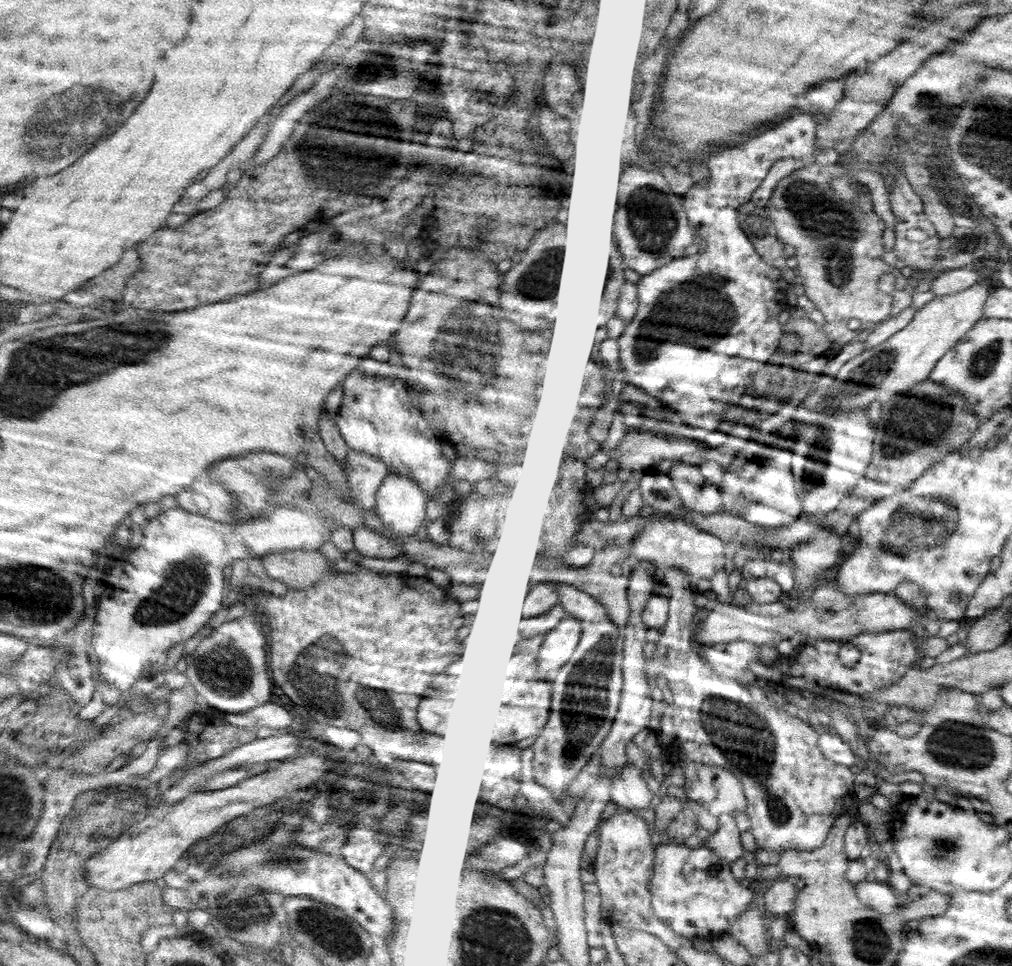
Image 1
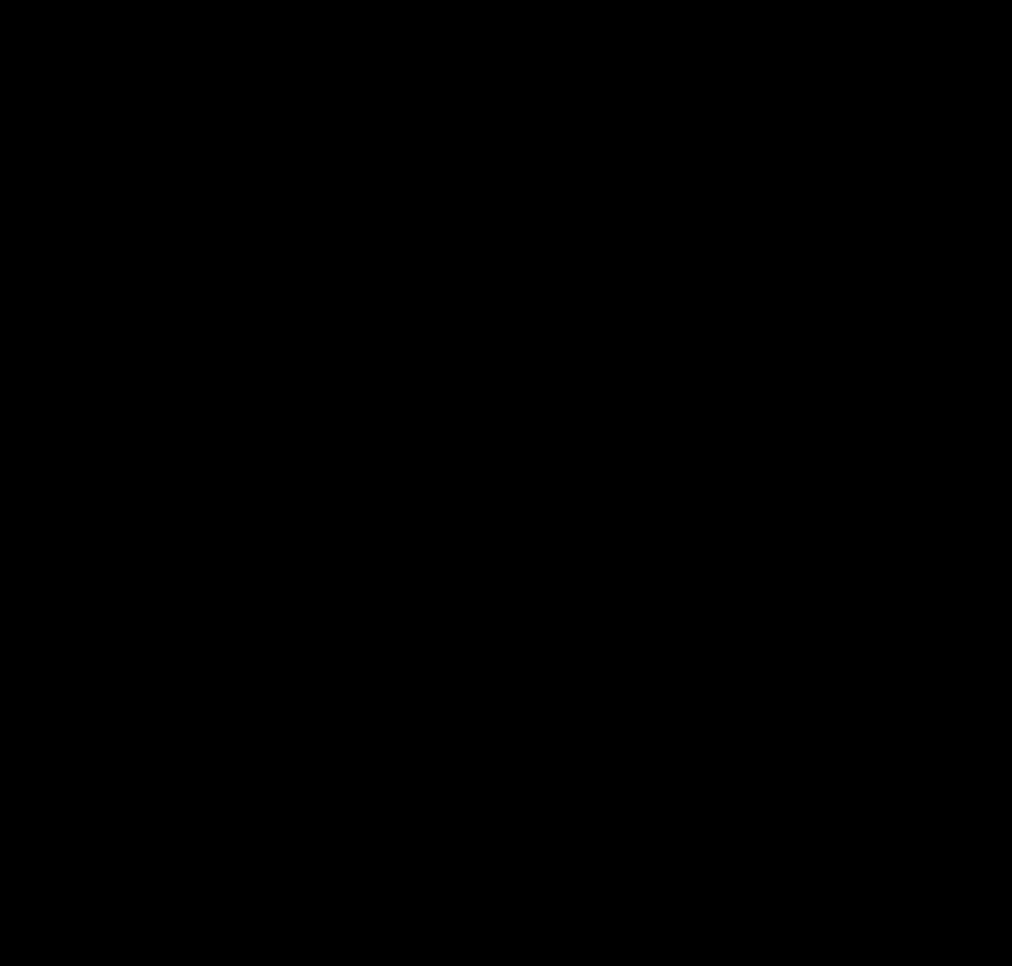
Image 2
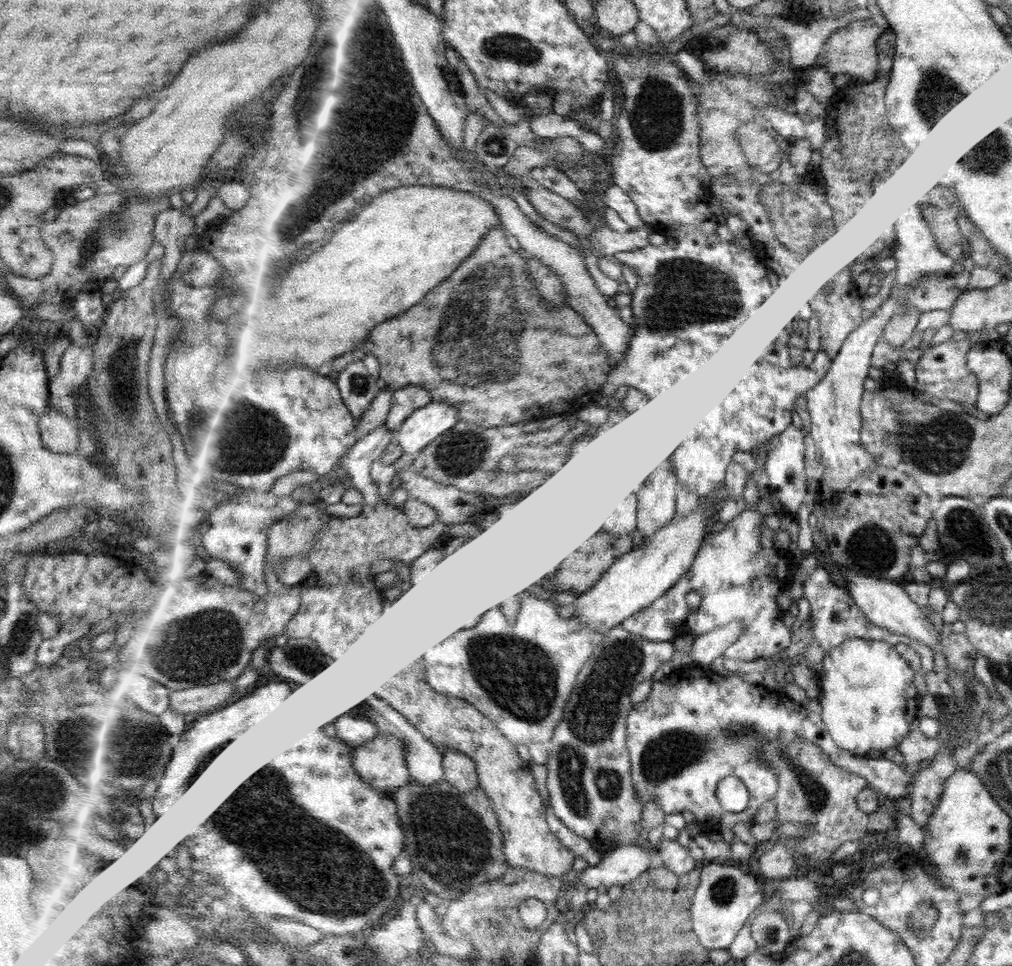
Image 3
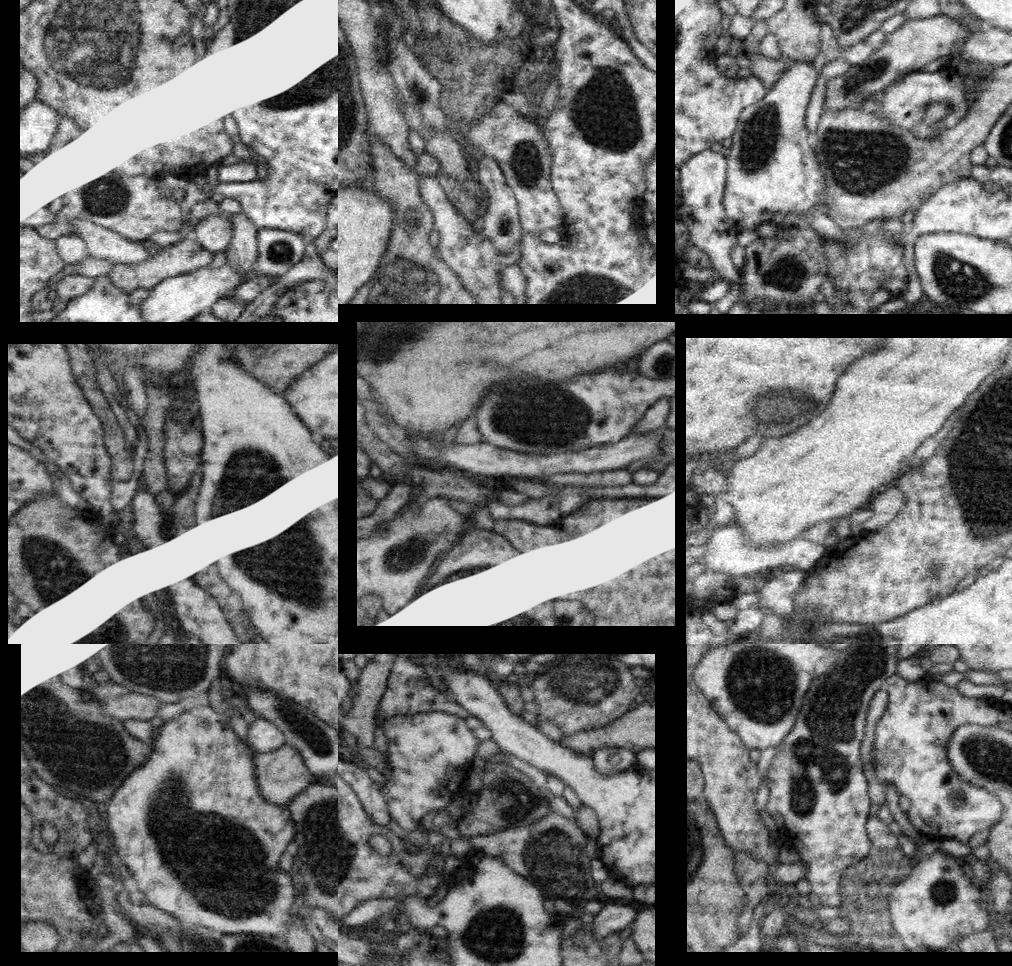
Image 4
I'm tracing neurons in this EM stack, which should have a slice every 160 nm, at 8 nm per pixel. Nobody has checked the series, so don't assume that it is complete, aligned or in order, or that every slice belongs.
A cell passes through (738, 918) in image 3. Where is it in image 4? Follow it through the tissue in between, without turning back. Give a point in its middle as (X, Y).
(936, 906)

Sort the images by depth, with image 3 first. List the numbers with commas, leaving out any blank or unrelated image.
3, 4, 1

